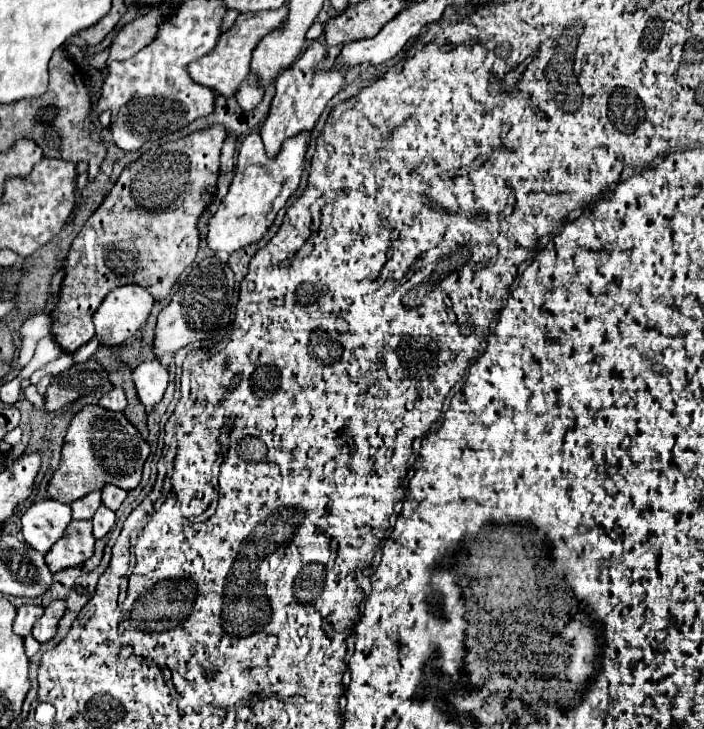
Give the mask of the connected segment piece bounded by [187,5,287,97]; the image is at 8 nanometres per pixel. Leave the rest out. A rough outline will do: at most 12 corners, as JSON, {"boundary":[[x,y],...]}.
{"boundary":[[287,7],[241,13],[219,45],[187,65],[199,85],[233,97],[251,51]]}

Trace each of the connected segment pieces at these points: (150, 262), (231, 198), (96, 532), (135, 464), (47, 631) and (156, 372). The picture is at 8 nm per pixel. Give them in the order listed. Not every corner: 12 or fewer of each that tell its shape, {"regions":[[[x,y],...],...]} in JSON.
{"regions":[[[223,125],[123,169],[67,255],[51,335],[115,287],[169,297],[217,191]],[[311,133],[269,159],[243,139],[207,245],[235,253],[275,223],[299,187]],[[105,505],[93,515],[93,537],[101,539],[115,523]],[[97,405],[71,419],[49,499],[141,481],[147,441]],[[53,601],[35,623],[31,635],[39,643],[51,641],[67,609]],[[157,359],[133,369],[139,401],[149,411],[163,399],[169,373]]]}

